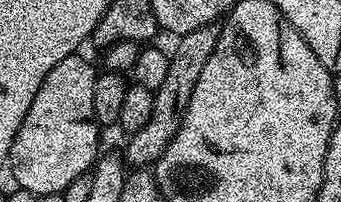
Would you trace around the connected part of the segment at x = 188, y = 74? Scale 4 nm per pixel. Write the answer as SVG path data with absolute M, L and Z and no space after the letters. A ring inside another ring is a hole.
M214 25L193 28L193 32L178 35L175 51L169 54L169 72L161 83L161 88L154 90L153 116L149 116L149 124L141 128L126 140L125 158L132 167L147 168L158 162L165 148L173 140L173 136L183 125L185 108L189 108L189 96L193 96L193 88L197 88L197 80L205 68L205 60L209 60L212 45L217 37Z

